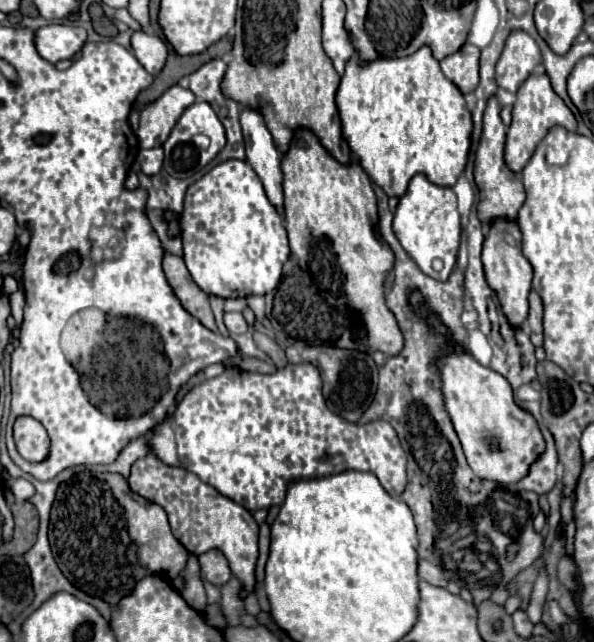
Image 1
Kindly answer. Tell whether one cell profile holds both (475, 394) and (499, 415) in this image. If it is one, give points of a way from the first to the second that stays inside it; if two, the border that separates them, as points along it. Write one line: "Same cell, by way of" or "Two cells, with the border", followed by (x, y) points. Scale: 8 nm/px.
Same cell, by way of (491, 399)

